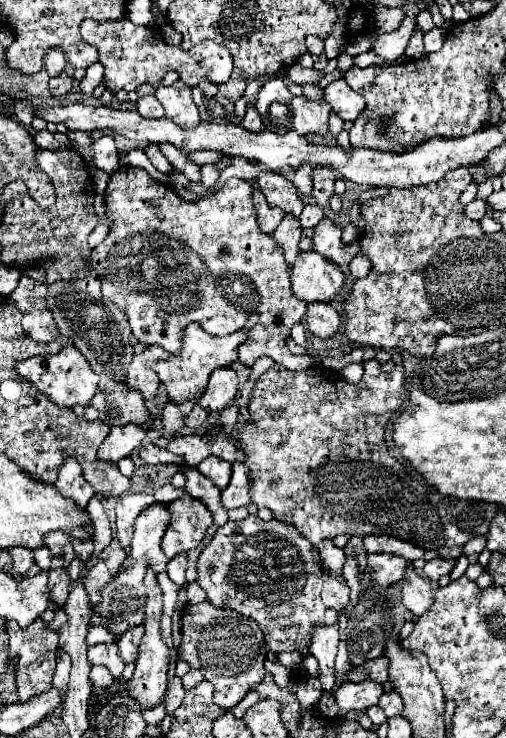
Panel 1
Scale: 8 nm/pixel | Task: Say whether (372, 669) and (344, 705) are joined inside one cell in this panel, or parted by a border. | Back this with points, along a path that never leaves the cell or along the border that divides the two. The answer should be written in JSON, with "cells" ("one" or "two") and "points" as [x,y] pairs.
{"cells":"two","points":[[348,681],[354,683],[373,681],[374,683],[379,683],[383,685]]}

